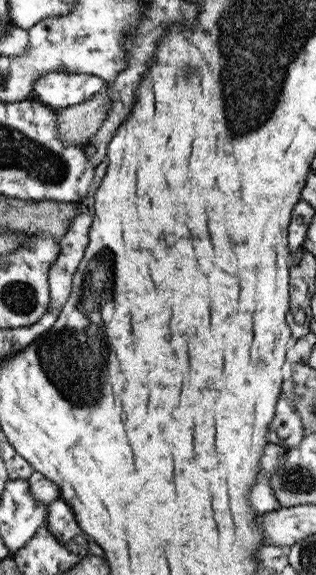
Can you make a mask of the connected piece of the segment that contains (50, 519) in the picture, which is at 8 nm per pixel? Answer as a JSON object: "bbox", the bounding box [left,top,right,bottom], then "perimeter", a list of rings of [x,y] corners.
{"bbox":[45,498,93,548],"perimeter":[[[58,498],[48,504],[45,526],[53,533],[59,543],[70,543],[77,535],[83,536],[92,548],[93,541],[89,539],[83,529],[79,529],[79,523],[75,518],[72,508],[62,499]]]}

